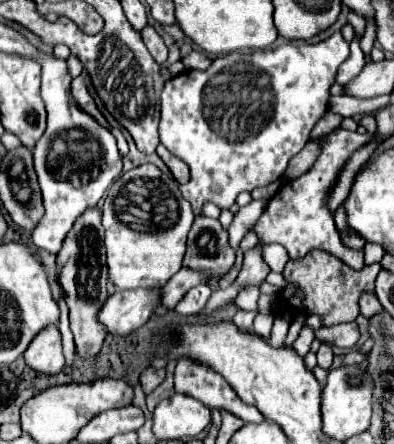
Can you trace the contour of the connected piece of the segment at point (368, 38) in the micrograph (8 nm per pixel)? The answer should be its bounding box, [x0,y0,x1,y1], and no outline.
[360,18,376,54]

